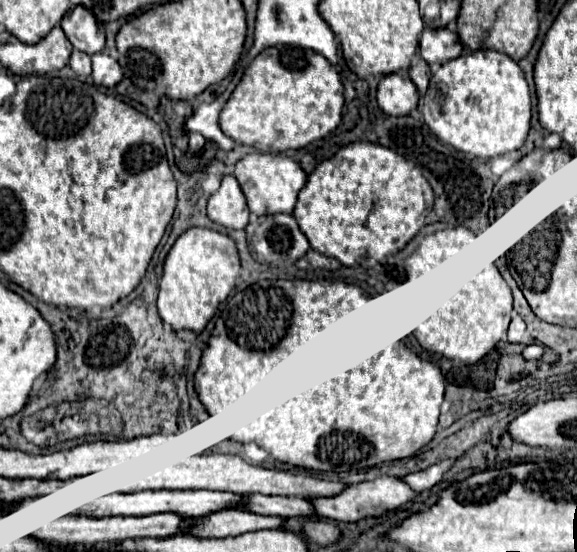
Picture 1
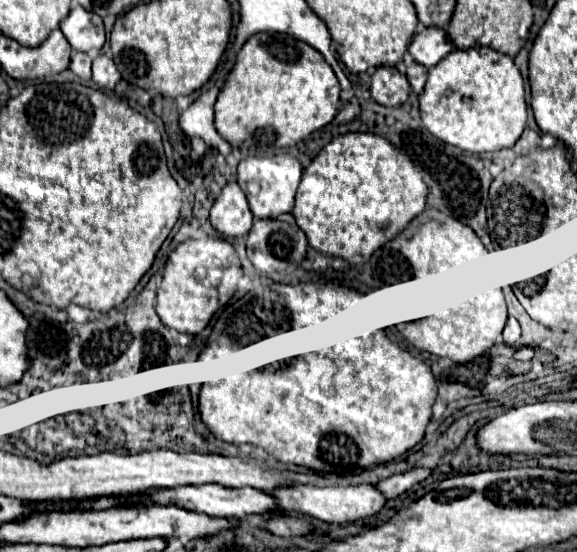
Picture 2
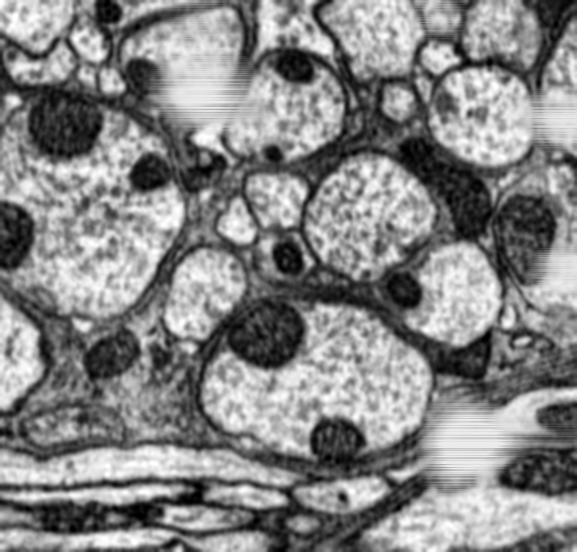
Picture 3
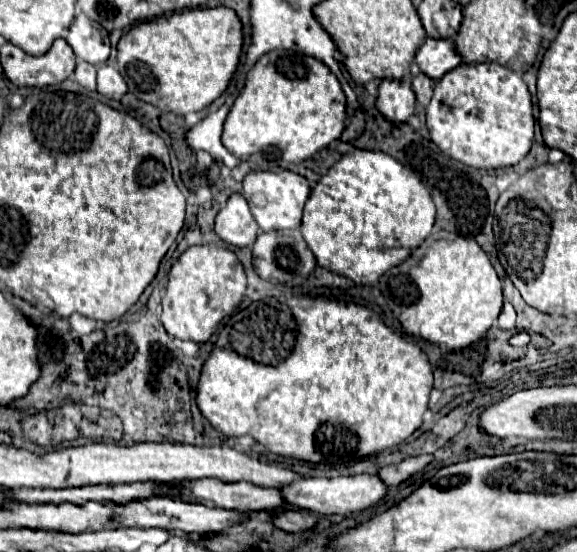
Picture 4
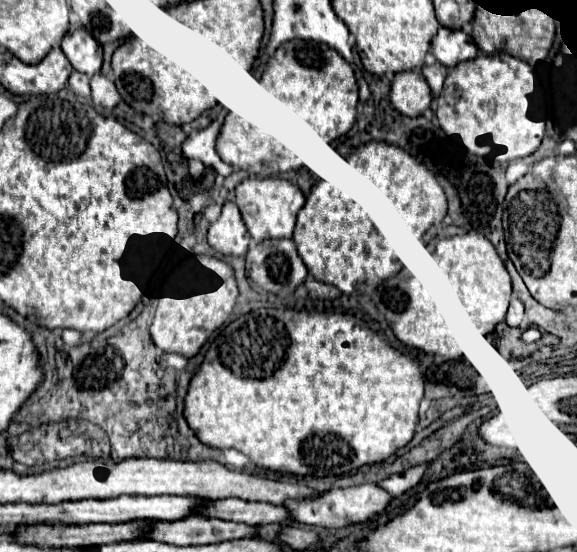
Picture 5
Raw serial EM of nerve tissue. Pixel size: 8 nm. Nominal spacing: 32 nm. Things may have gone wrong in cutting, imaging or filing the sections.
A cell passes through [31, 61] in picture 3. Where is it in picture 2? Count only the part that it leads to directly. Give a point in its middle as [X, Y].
[54, 55]

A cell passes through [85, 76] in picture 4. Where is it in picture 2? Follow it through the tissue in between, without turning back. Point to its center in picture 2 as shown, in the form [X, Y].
[81, 64]

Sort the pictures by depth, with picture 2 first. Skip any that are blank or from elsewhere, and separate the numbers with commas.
2, 4, 3, 5, 1

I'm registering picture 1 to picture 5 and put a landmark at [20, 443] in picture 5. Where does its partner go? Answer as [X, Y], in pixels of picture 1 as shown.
[31, 420]

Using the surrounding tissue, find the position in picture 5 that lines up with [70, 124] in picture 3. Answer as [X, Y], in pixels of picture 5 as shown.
[62, 131]

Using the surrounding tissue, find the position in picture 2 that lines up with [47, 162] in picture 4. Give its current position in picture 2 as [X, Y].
[43, 152]

